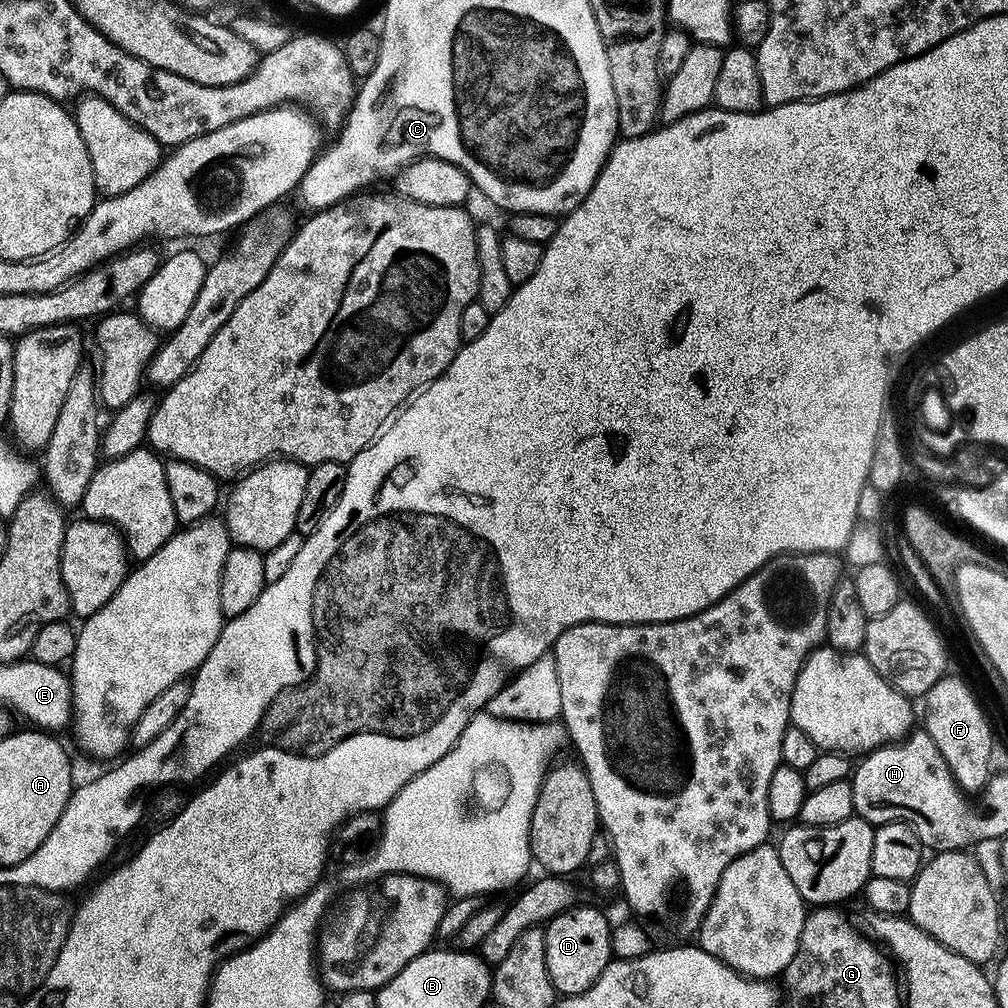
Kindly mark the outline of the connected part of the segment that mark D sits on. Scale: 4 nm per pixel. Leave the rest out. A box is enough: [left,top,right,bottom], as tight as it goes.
[544,908,614,997]

